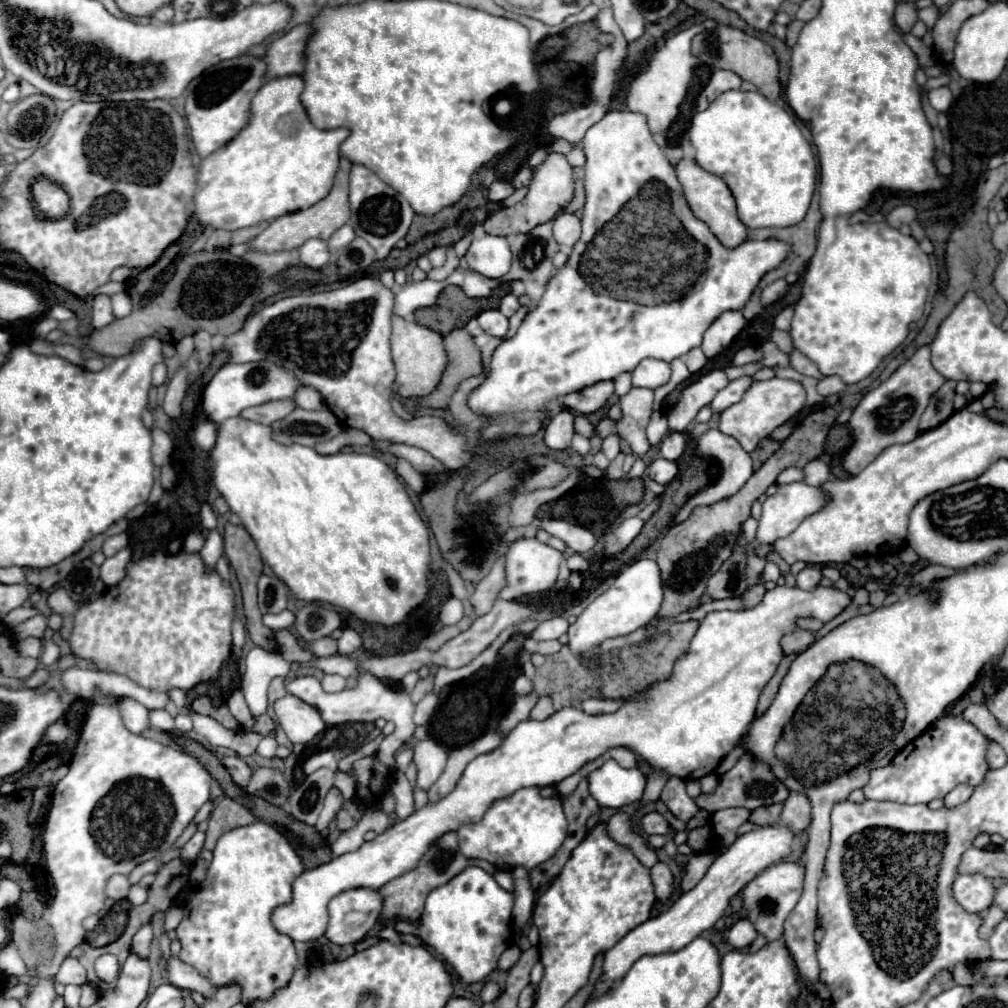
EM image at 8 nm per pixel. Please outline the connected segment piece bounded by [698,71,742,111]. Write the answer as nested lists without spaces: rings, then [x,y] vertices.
[[[714,71],[708,85],[704,87],[704,91],[698,97],[698,111],[704,111],[708,107],[708,103],[712,103],[718,95],[732,91],[732,89],[740,89],[742,79],[732,73],[732,71]]]

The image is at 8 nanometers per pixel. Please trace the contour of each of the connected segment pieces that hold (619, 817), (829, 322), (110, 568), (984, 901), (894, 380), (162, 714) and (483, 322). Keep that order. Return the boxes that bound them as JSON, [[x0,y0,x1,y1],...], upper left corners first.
[[608,813,658,863],[790,221,930,385],[100,547,132,587],[952,875,996,913],[842,347,946,475],[150,711,174,733],[478,309,508,337]]

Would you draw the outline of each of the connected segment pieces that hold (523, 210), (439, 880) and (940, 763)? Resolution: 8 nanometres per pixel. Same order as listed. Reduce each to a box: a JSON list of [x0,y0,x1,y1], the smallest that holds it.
[[484,153,574,235],[380,833,496,921],[862,715,990,803]]

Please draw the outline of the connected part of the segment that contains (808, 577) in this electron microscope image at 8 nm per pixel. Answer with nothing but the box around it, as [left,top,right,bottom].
[796,567,822,591]

